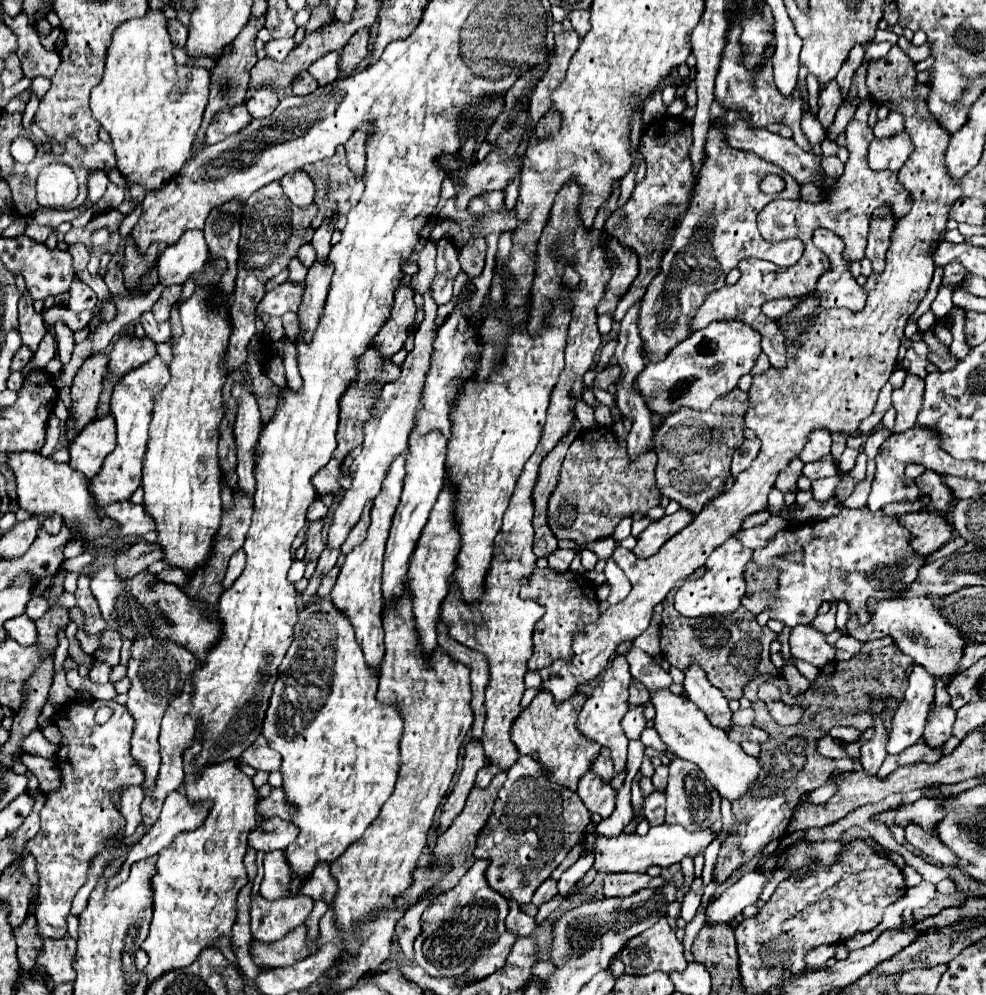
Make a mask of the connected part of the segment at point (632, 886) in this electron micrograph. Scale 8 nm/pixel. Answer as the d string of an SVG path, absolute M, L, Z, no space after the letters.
M609 874L603 882L603 894L605 896L631 896L639 892L641 888L659 888L665 884L665 880L651 878L647 874Z

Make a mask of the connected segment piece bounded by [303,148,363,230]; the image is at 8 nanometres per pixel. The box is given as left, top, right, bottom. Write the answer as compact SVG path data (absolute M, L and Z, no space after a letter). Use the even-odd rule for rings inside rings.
M339 148L333 158L307 164L303 170L313 178L317 190L321 190L315 196L319 212L311 222L313 230L321 226L321 220L325 220L325 216L333 218L337 214L347 214L363 194L363 182L357 180L347 166L345 148ZM325 188L329 188L329 192L325 192Z

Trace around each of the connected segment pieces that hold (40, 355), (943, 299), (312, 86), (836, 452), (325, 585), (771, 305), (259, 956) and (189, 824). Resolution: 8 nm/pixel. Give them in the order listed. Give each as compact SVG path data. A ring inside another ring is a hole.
M47 332L47 334L45 334L45 338L41 340L39 350L35 352L33 360L31 360L31 362L25 366L23 374L29 374L29 370L31 370L31 368L45 368L45 366L47 366L47 362L49 362L49 360L55 356L55 350L57 350L55 334L53 334L53 332Z
M941 286L939 288L939 294L937 294L935 302L931 304L931 310L935 312L937 318L943 318L945 314L951 312L951 308L953 308L951 296L953 296L953 288L949 288L949 286Z
M301 70L301 72L295 76L293 84L291 84L291 92L293 92L295 96L307 96L307 94L311 94L311 92L315 92L315 90L317 90L317 80L313 80L313 76L311 76L307 70Z
M832 433L831 437L833 438L832 446L831 446L831 453L833 457L835 458L835 462L837 464L839 474L842 474L841 470L839 469L839 458L846 448L847 439L845 438L847 437L841 433Z
M335 566L329 574L323 576L321 586L319 586L319 596L329 596L331 588L333 588L333 584L335 584L335 580L337 580L337 574L339 574L339 566Z
M777 298L777 300L767 302L761 310L763 310L763 314L765 314L767 318L777 320L777 318L789 314L793 308L797 308L799 302L801 302L801 298Z
M305 926L293 928L293 932L289 932L289 936L283 936L277 942L251 942L251 958L253 962L263 968L263 966L291 966L303 958L307 958L309 954L313 954L317 950L317 946L307 948L305 942Z
M171 792L161 808L161 816L157 818L157 822L151 826L151 830L131 848L129 852L129 868L139 862L145 860L149 856L159 854L163 848L169 848L173 838L181 832L189 832L193 828L201 826L201 820L205 820L205 816L209 814L211 808L211 800L201 802L201 804L189 804L187 796L181 792Z

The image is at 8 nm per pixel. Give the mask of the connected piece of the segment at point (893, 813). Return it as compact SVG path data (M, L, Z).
M943 796L941 798L919 798L917 802L903 806L899 810L889 810L885 814L879 816L879 820L891 828L893 824L899 824L901 828L905 828L909 822L919 824L923 830L927 830L929 834L935 832L935 824L945 816L945 808L943 808Z

